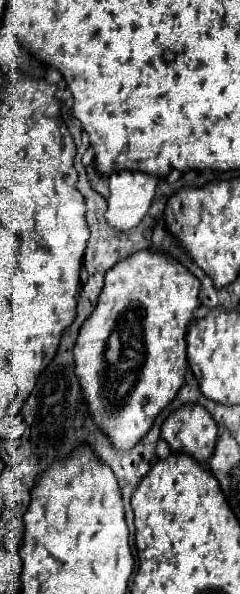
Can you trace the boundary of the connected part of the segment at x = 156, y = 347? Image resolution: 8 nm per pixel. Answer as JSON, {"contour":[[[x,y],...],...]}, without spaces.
{"contour":[[[140,250],[126,260],[114,264],[104,276],[104,288],[90,320],[82,324],[82,332],[74,346],[76,376],[84,398],[90,404],[94,422],[110,436],[120,450],[132,448],[152,426],[160,410],[176,396],[186,374],[186,326],[192,320],[198,302],[200,280],[188,272],[176,258],[164,252]]]}

